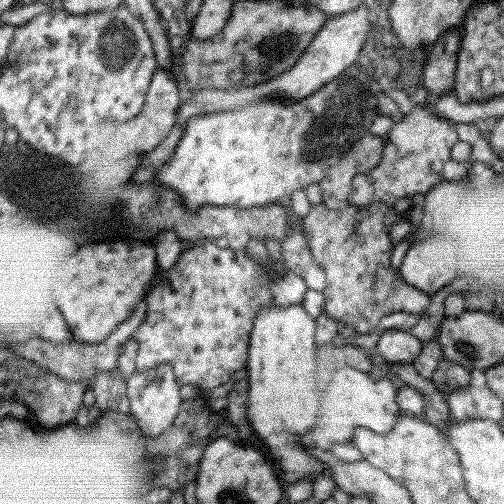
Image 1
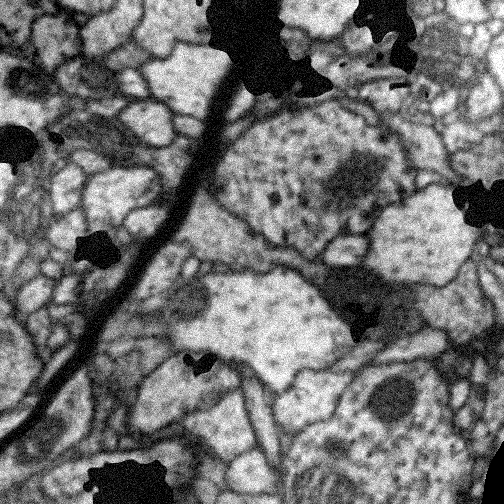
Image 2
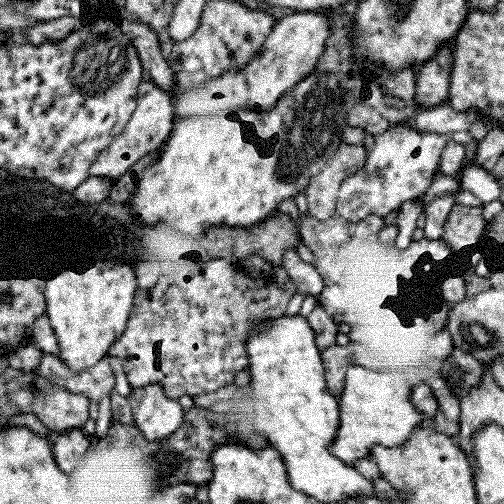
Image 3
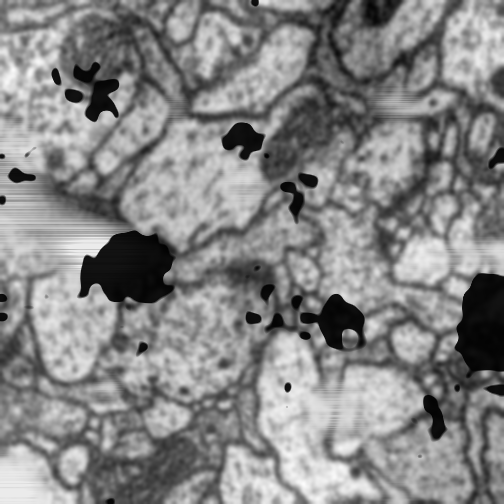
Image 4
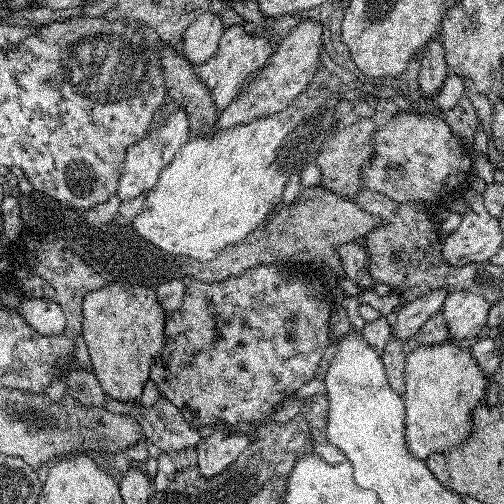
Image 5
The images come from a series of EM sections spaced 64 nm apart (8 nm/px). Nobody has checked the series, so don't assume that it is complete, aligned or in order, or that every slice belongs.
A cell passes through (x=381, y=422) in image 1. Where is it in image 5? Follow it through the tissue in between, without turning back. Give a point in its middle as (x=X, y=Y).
(x=440, y=391)

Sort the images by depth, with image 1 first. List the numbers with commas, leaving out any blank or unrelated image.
1, 3, 4, 5, 2

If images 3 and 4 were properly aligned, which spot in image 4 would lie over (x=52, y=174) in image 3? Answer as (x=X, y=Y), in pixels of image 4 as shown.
(x=53, y=161)

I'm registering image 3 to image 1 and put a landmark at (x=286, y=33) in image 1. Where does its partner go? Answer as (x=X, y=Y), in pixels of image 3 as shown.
(x=250, y=23)

